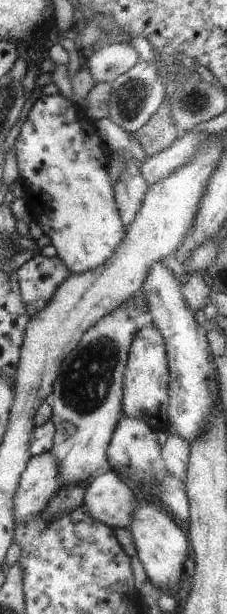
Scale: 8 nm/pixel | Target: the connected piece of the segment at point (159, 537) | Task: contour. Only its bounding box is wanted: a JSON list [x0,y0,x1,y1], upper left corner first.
[127,500,188,592]

